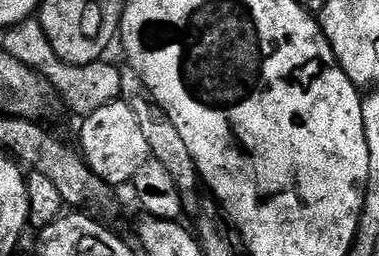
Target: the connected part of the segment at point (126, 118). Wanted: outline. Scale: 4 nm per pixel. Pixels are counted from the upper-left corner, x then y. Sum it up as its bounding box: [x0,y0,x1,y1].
[80,99,151,187]

